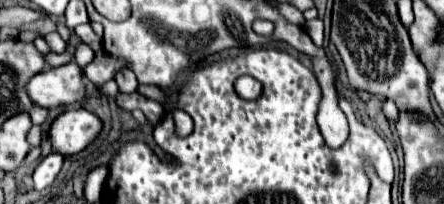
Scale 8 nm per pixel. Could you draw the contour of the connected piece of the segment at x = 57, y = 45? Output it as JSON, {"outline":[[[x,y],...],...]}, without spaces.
{"outline":[[[57,31],[47,33],[47,35],[45,35],[45,41],[49,43],[49,47],[51,47],[51,51],[53,51],[53,53],[61,53],[61,51],[63,51],[63,47],[67,45],[67,43],[63,41],[63,37],[61,37]]]}

